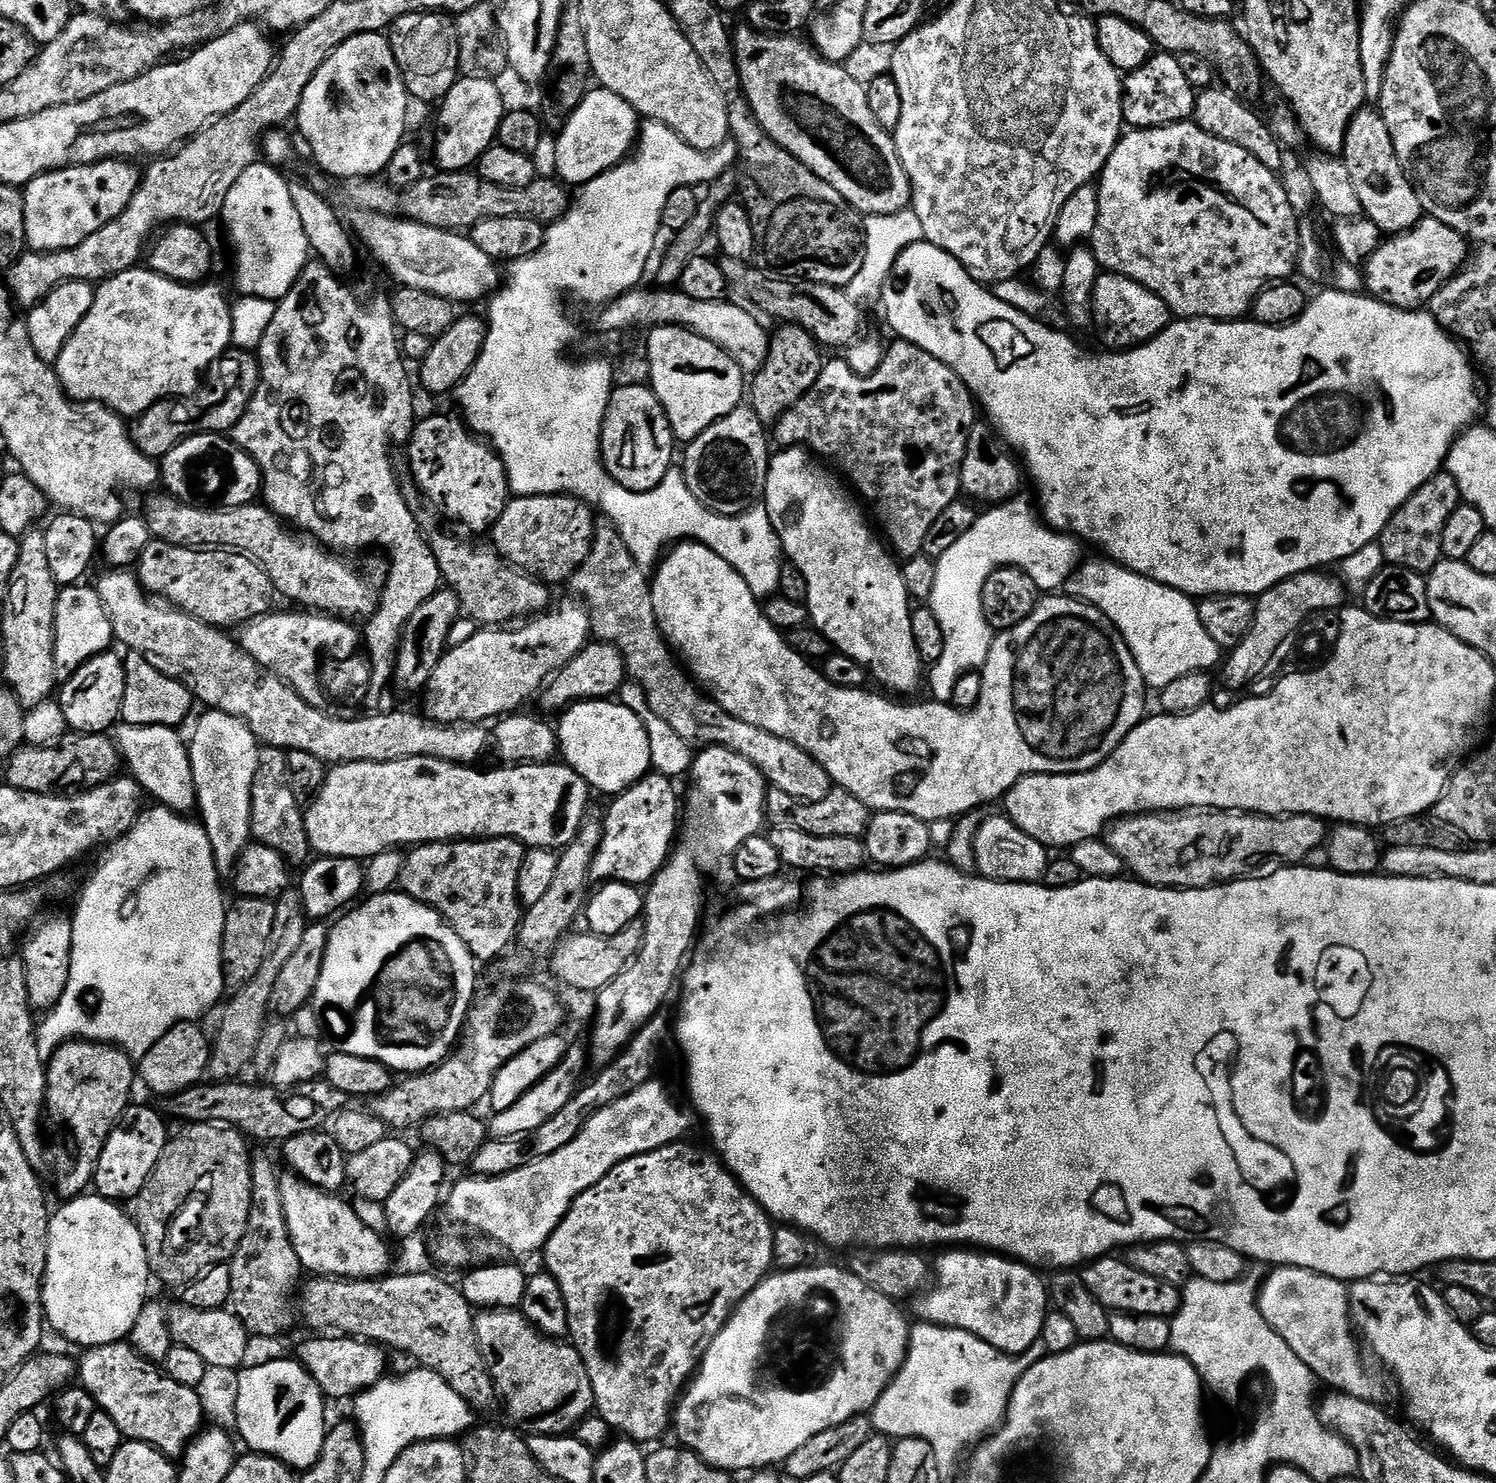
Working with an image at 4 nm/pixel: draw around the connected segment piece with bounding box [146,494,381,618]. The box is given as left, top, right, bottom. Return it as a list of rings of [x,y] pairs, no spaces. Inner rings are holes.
[[[161,494],[161,496],[149,498],[146,519],[153,537],[167,544],[176,544],[180,548],[227,550],[247,554],[272,579],[275,591],[279,595],[281,592],[286,599],[293,600],[296,603],[293,605],[303,606],[305,609],[337,618],[356,618],[352,616],[367,618],[372,616],[376,612],[377,606],[380,605],[381,589],[377,585],[375,588],[358,569],[351,568],[344,561],[343,555],[325,548],[314,537],[293,530],[263,503],[247,504],[230,510],[210,510],[209,508],[195,508],[189,504],[183,504],[175,496]]]

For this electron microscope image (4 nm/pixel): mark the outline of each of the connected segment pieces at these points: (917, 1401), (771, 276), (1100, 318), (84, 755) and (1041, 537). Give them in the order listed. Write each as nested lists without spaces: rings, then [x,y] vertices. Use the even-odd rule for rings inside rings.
[[[923,1322],[913,1323],[908,1333],[908,1354],[904,1364],[886,1386],[882,1398],[878,1398],[878,1402],[872,1407],[870,1419],[873,1429],[893,1441],[910,1438],[924,1440],[934,1450],[941,1465],[956,1464],[967,1448],[975,1449],[985,1437],[1003,1425],[1014,1386],[1020,1381],[1022,1374],[1030,1370],[1030,1366],[1041,1363],[1045,1356],[1044,1346],[1039,1342],[1030,1346],[1030,1350],[1026,1350],[1021,1356],[1007,1356],[966,1330],[943,1328]]]
[[[724,256],[720,265],[729,285],[736,287],[737,284],[748,295],[748,304],[762,306],[762,310],[770,314],[773,321],[797,324],[825,349],[847,349],[861,335],[860,323],[864,320],[863,314],[860,313],[861,305],[853,300],[844,288],[782,276],[779,272],[773,272],[763,266],[755,268],[755,263],[735,260],[729,256]]]
[[[1105,271],[1096,280],[1092,295],[1092,319],[1109,332],[1108,340],[1113,349],[1127,350],[1133,346],[1148,343],[1162,330],[1166,330],[1174,317],[1172,311],[1150,290],[1138,282],[1115,272]]]
[[[102,732],[68,734],[64,739],[46,748],[25,746],[19,748],[6,761],[7,787],[43,796],[62,796],[77,792],[89,792],[103,784],[109,784],[122,772],[122,757],[116,741]]]
[[[1025,498],[1007,500],[1005,504],[998,504],[981,511],[977,515],[974,526],[946,550],[936,560],[936,573],[934,574],[934,594],[930,606],[934,610],[934,618],[938,618],[938,626],[942,626],[942,638],[946,638],[946,650],[938,662],[931,665],[926,672],[926,684],[932,687],[931,699],[936,702],[951,701],[954,694],[954,686],[958,686],[958,678],[962,678],[968,672],[983,669],[986,658],[992,649],[994,630],[986,622],[986,614],[982,610],[982,590],[986,586],[986,578],[994,574],[999,568],[1020,568],[1023,572],[1033,573],[1036,584],[1041,593],[1056,594],[1067,585],[1072,573],[1080,567],[1081,541],[1071,534],[1057,532],[1055,528],[1049,528],[1038,515],[1037,509]]]

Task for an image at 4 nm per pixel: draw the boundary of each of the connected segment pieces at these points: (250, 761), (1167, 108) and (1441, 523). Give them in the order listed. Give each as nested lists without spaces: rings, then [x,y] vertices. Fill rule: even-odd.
[[[215,710],[203,714],[192,732],[192,740],[190,736],[188,753],[194,770],[198,816],[210,838],[216,870],[221,877],[228,878],[235,873],[242,850],[252,840],[250,802],[262,745],[246,722]]]
[[[1154,54],[1138,70],[1127,73],[1124,81],[1124,123],[1129,129],[1161,128],[1163,124],[1179,124],[1192,120],[1192,111],[1196,109],[1197,89],[1186,82],[1179,59],[1172,54]]]
[[[1441,470],[1429,478],[1390,518],[1380,535],[1382,554],[1389,565],[1414,570],[1421,574],[1431,572],[1440,563],[1442,550],[1442,530],[1450,522],[1450,514],[1461,506],[1458,482],[1447,470]]]

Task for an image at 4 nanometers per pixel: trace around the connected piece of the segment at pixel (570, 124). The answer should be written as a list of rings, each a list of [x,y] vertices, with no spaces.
[[[599,86],[593,87],[555,137],[555,175],[568,186],[589,184],[598,178],[598,174],[618,166],[633,151],[640,125],[636,111],[625,100],[618,98],[618,94]]]

